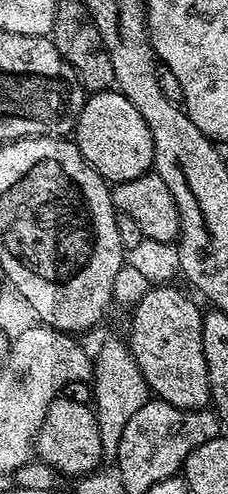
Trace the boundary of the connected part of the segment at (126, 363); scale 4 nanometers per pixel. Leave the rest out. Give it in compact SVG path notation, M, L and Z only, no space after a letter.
M116 338L108 339L99 348L97 354L95 352L93 364L94 413L99 424L99 434L105 455L112 456L115 455L126 421L130 420L138 408L149 399L150 391L133 360L127 343L121 339L120 341Z

